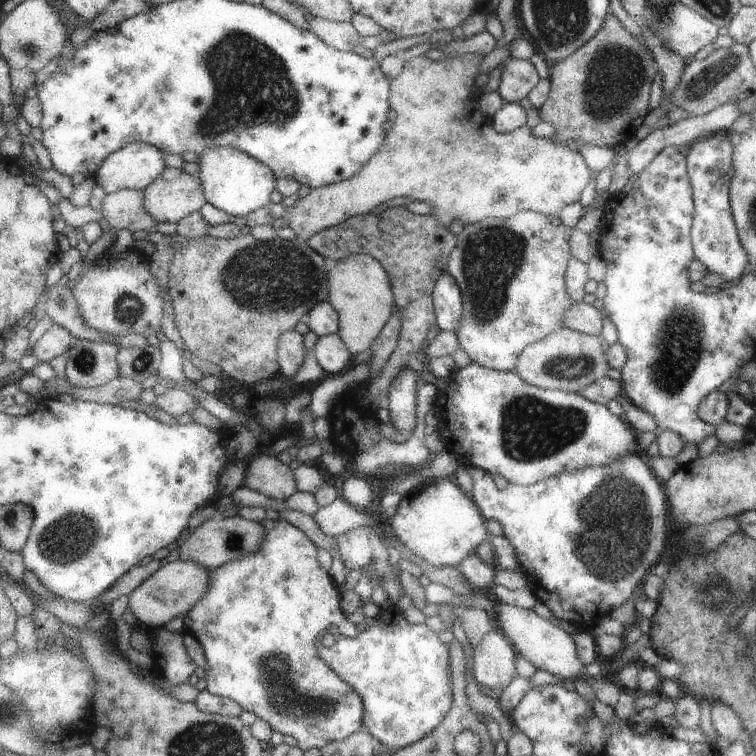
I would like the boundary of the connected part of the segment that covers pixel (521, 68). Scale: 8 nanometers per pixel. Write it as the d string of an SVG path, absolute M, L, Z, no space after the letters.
M508 57L500 67L498 94L504 103L520 103L540 82L538 72L530 60Z

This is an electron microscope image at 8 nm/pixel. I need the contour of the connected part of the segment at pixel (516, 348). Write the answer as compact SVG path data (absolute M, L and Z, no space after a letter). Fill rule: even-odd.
M530 210L518 212L518 214L514 214L508 220L488 218L480 220L480 222L474 222L474 224L464 225L464 230L457 236L455 251L451 253L451 257L448 260L448 273L456 280L460 288L462 306L464 306L464 310L462 310L462 328L458 328L457 334L459 349L468 354L470 359L472 359L472 363L477 363L496 371L513 371L524 348L527 348L532 342L542 340L544 332L551 334L556 330L563 329L564 314L568 312L568 308L572 304L575 304L570 300L570 296L566 294L565 288L565 272L568 262L572 260L572 254L570 253L570 234L572 234L572 229L562 224L558 217L544 216L544 214L530 212Z

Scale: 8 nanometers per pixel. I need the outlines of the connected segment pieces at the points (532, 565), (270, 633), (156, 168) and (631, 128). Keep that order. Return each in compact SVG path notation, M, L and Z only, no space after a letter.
M628 452L622 458L616 458L608 464L598 464L598 466L584 466L584 468L574 468L574 470L564 470L556 476L544 478L532 485L514 484L507 482L505 488L498 488L492 479L490 473L483 472L481 469L468 467L468 474L472 478L472 492L470 494L472 501L480 510L484 520L492 519L500 522L504 529L504 537L514 548L520 560L521 570L526 575L526 578L531 583L531 588L537 599L540 599L547 604L558 619L566 619L568 622L574 622L579 630L590 631L596 624L604 623L609 619L612 610L616 612L616 608L620 608L627 600L630 600L635 588L641 584L642 579L649 574L649 570L654 563L661 559L665 552L667 527L666 522L668 516L668 504L663 484L660 483L654 474L650 472L650 468L641 460L642 453Z
M282 518L278 520L264 520L264 528L266 528L266 540L264 540L260 550L252 552L250 556L246 556L242 560L228 562L228 564L224 564L224 566L220 566L220 568L212 572L212 580L210 580L212 586L208 588L206 598L200 600L196 604L196 608L190 612L190 616L185 618L184 630L194 636L204 648L207 660L207 689L212 694L239 702L246 711L254 712L256 716L270 723L274 731L295 737L298 740L299 747L304 751L308 751L311 748L322 750L328 747L328 744L348 739L352 734L356 734L356 732L366 728L364 723L364 720L366 720L364 698L360 696L360 692L356 688L352 688L352 684L348 684L348 680L344 680L321 656L320 638L330 628L333 628L338 620L347 618L348 614L342 612L342 606L340 606L344 591L332 580L330 572L322 566L322 562L320 562L320 547L304 530L300 530L298 526L294 526Z
M134 142L104 160L94 177L108 195L124 189L150 188L168 170L168 153L146 142Z
M608 13L600 30L591 40L570 56L550 65L550 92L538 109L538 116L541 121L554 126L552 142L564 144L572 150L577 150L580 144L616 147L630 143L635 140L637 129L649 114L650 91L656 72L658 67L645 44L632 36L614 14Z

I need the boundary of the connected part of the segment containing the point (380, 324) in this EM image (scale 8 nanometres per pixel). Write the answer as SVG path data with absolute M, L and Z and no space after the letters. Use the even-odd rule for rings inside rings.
M356 254L348 256L346 260L332 262L330 271L330 301L340 314L340 336L352 352L356 355L370 351L372 344L376 344L388 322L396 315L396 290L392 282L391 273L384 264L374 256L368 254Z

